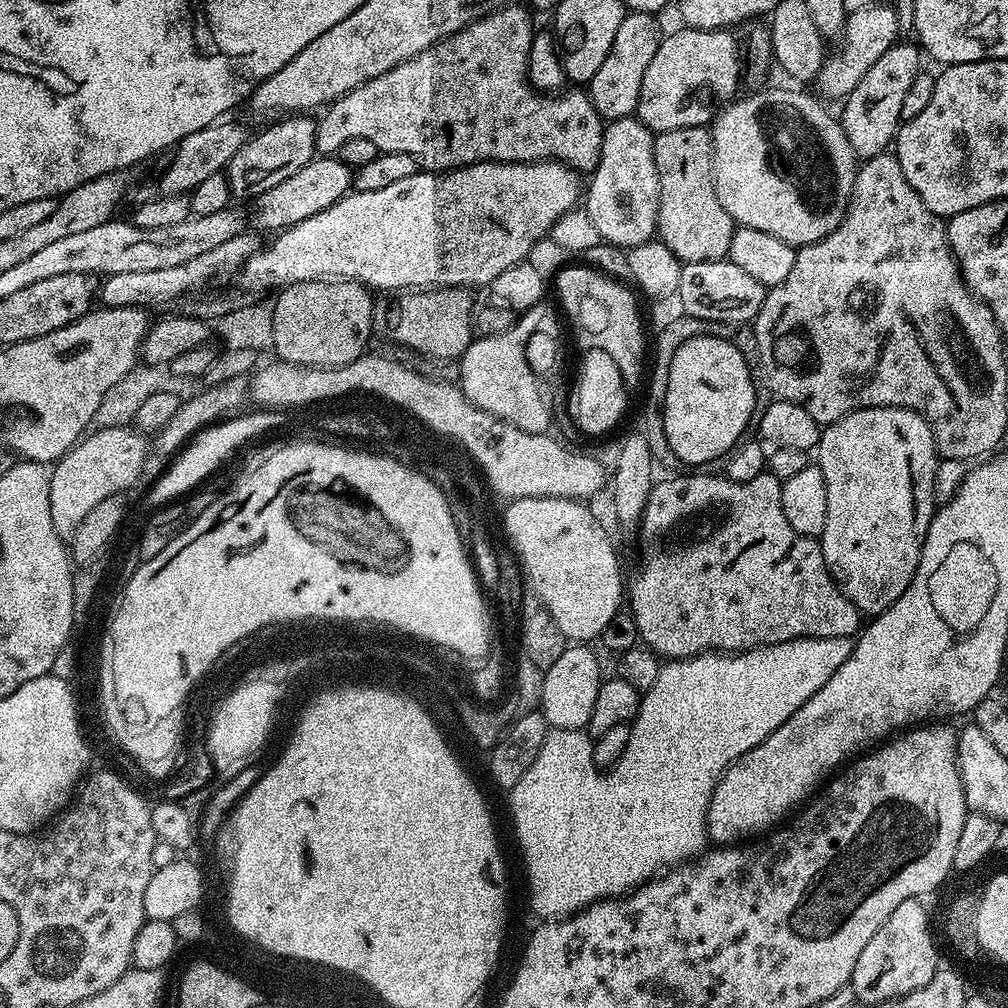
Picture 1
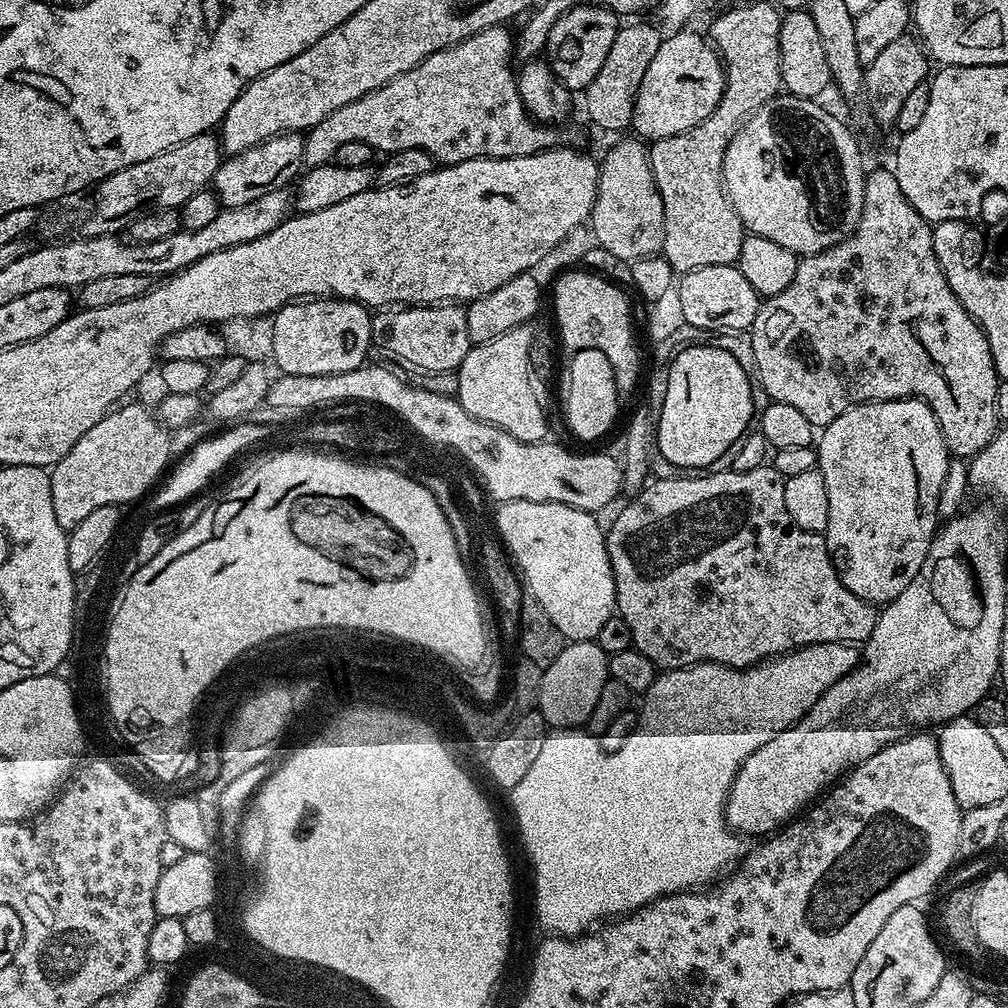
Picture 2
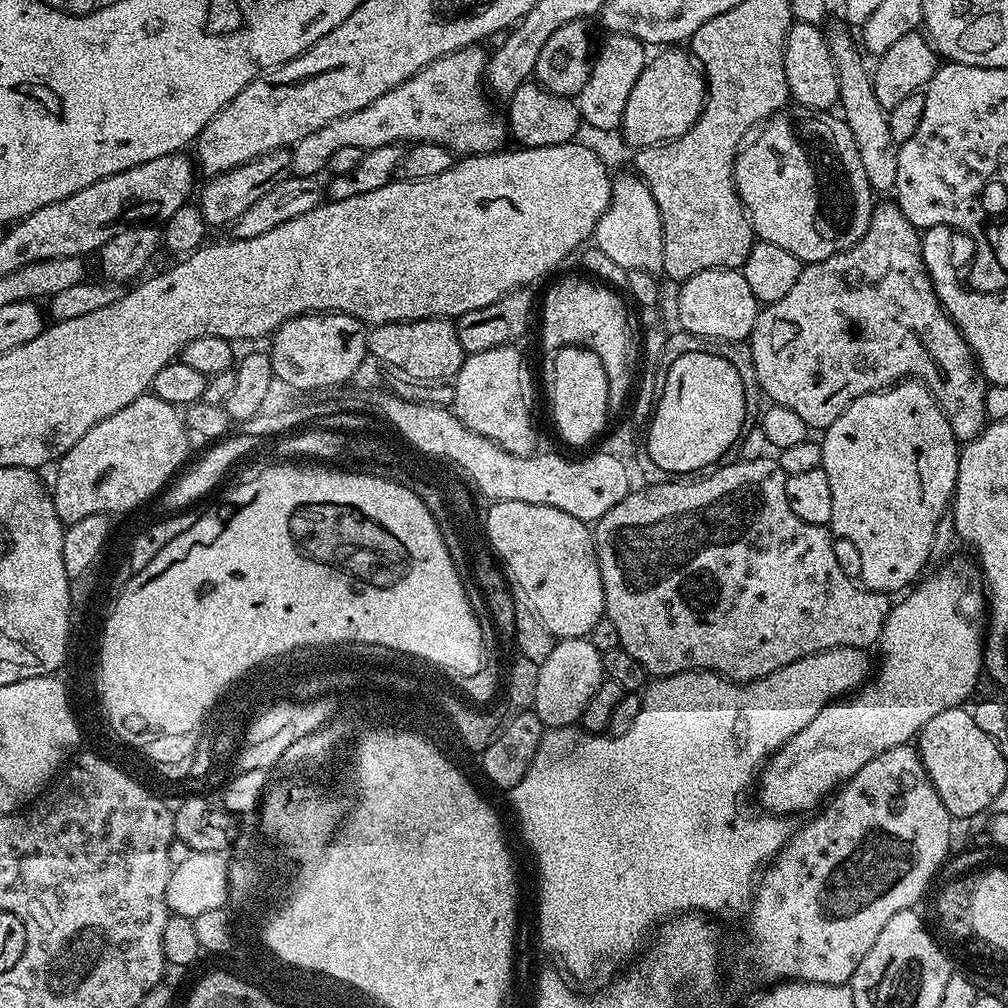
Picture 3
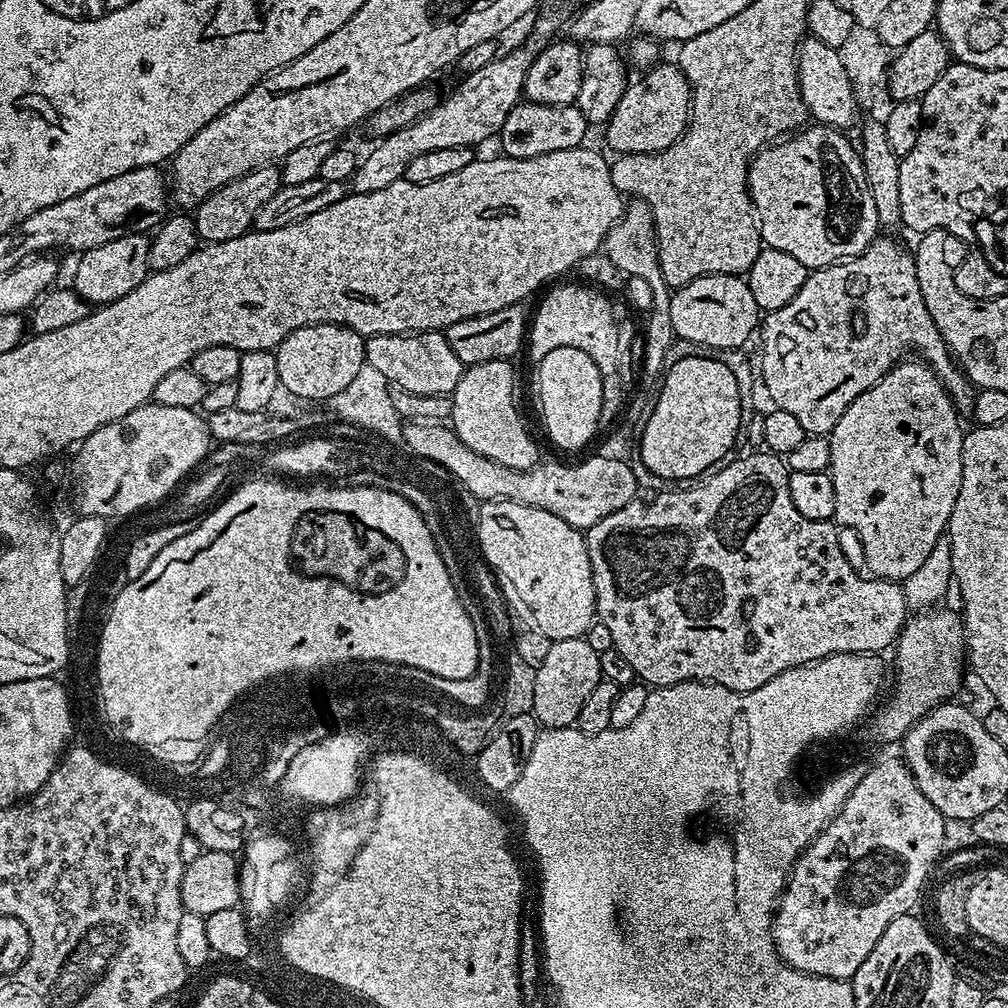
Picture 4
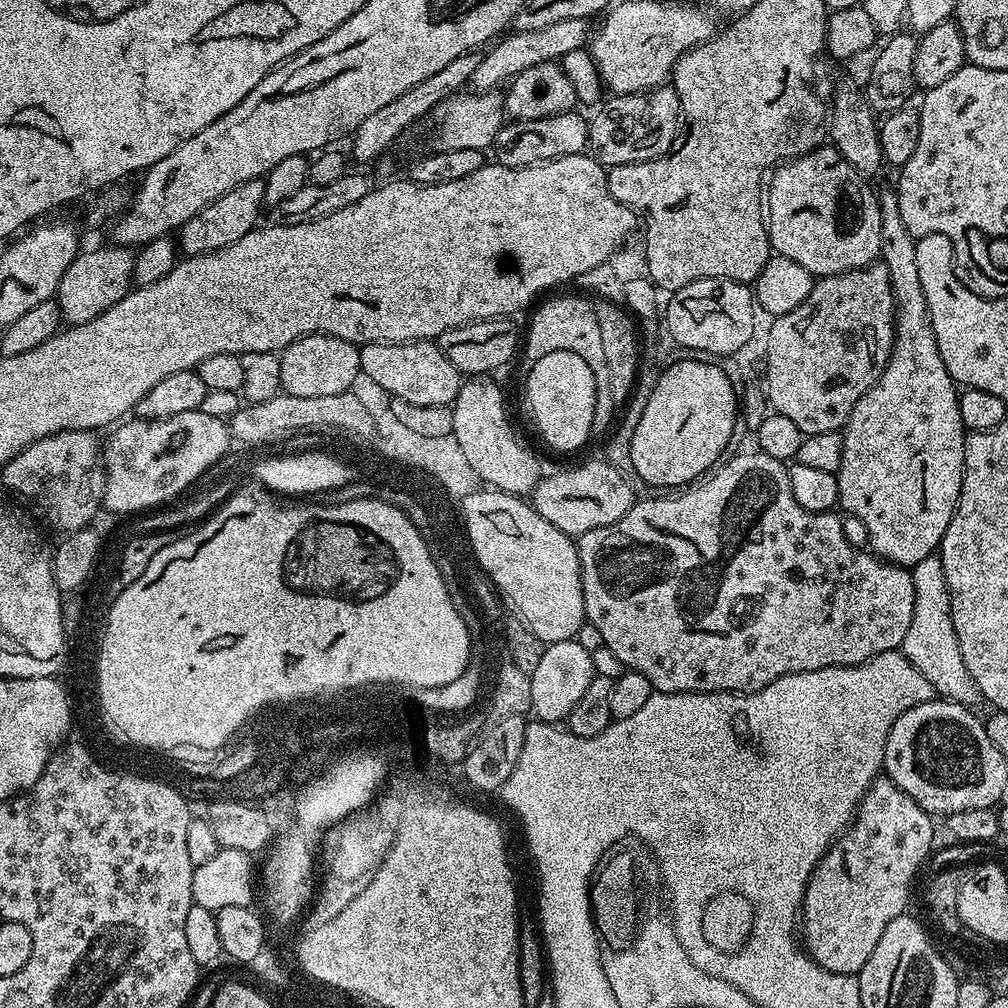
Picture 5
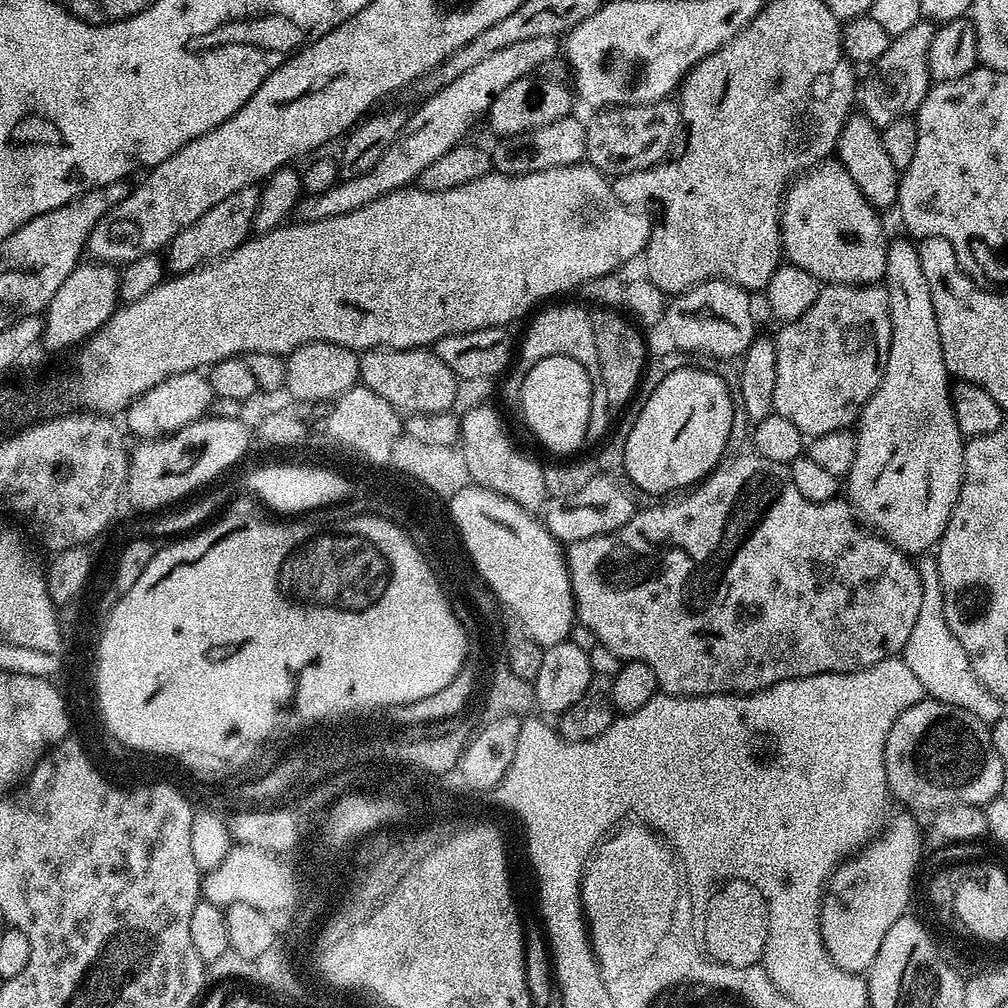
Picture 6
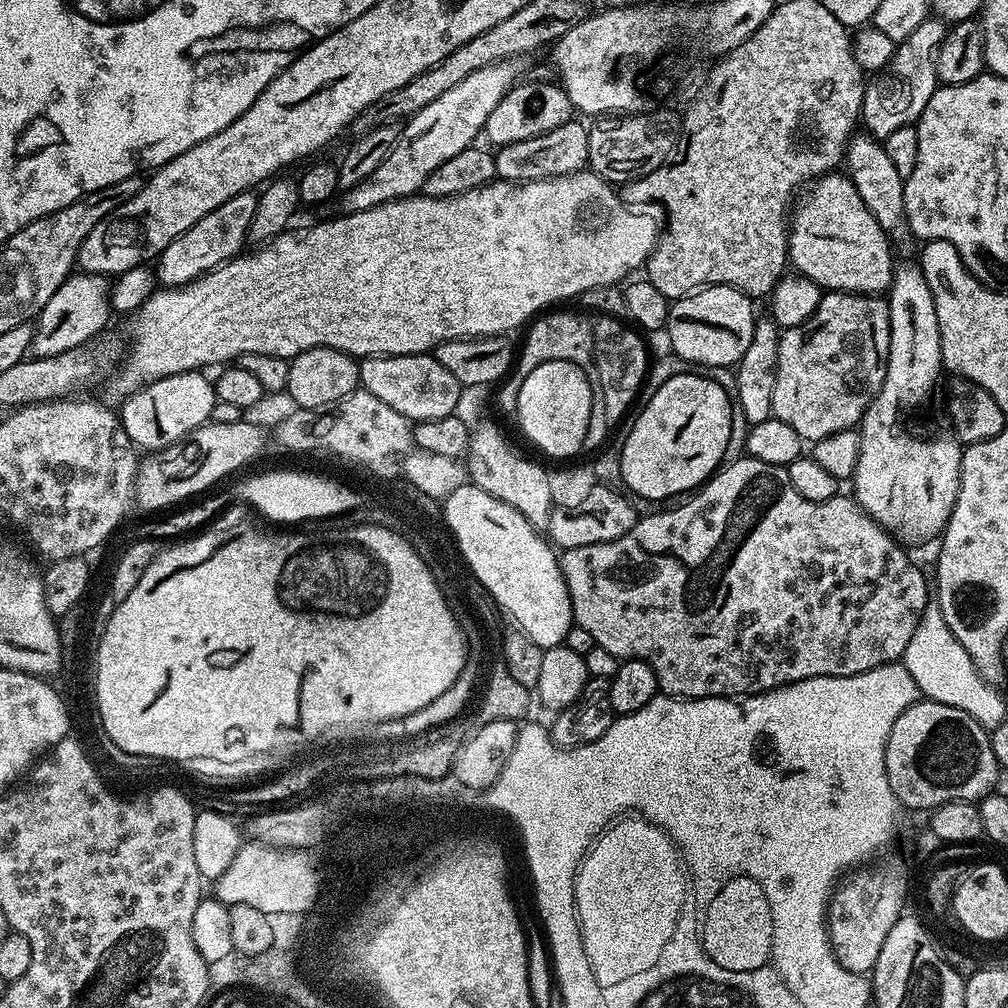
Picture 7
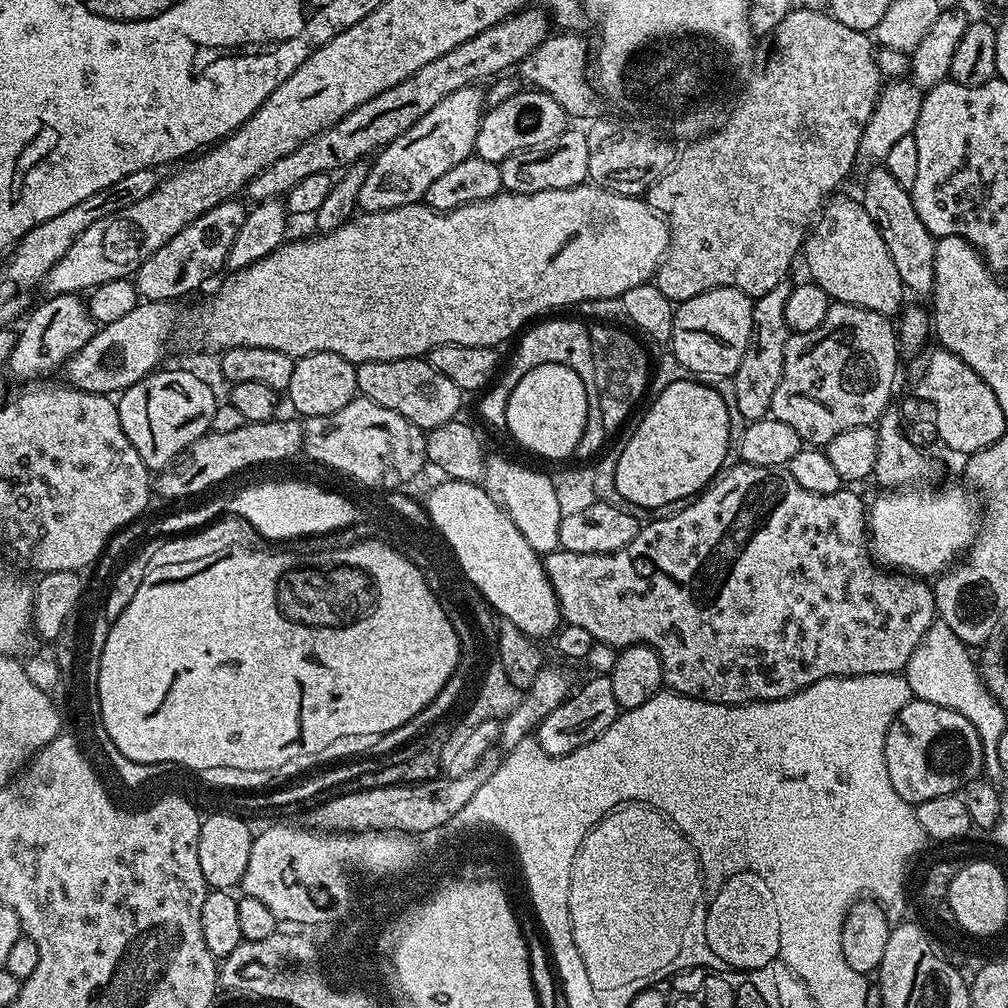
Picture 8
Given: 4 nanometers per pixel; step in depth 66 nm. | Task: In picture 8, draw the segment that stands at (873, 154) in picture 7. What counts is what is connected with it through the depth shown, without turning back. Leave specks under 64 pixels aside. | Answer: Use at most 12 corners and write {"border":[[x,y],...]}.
{"border":[[867,169],[862,203],[905,289],[931,297],[937,237],[909,189]]}

